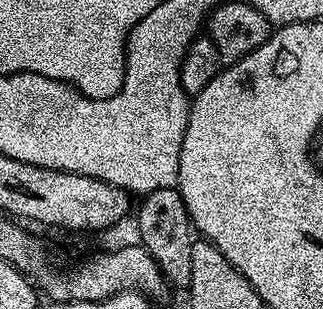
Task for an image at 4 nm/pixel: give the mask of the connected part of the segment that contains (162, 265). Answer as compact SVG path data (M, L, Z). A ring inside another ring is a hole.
M159 188L155 192L144 195L140 199L141 207L137 210L137 234L140 245L153 257L155 264L161 270L166 283L170 287L188 287L191 280L191 248L195 241L195 231L192 222L189 221L189 213L183 204L183 196L176 188Z

